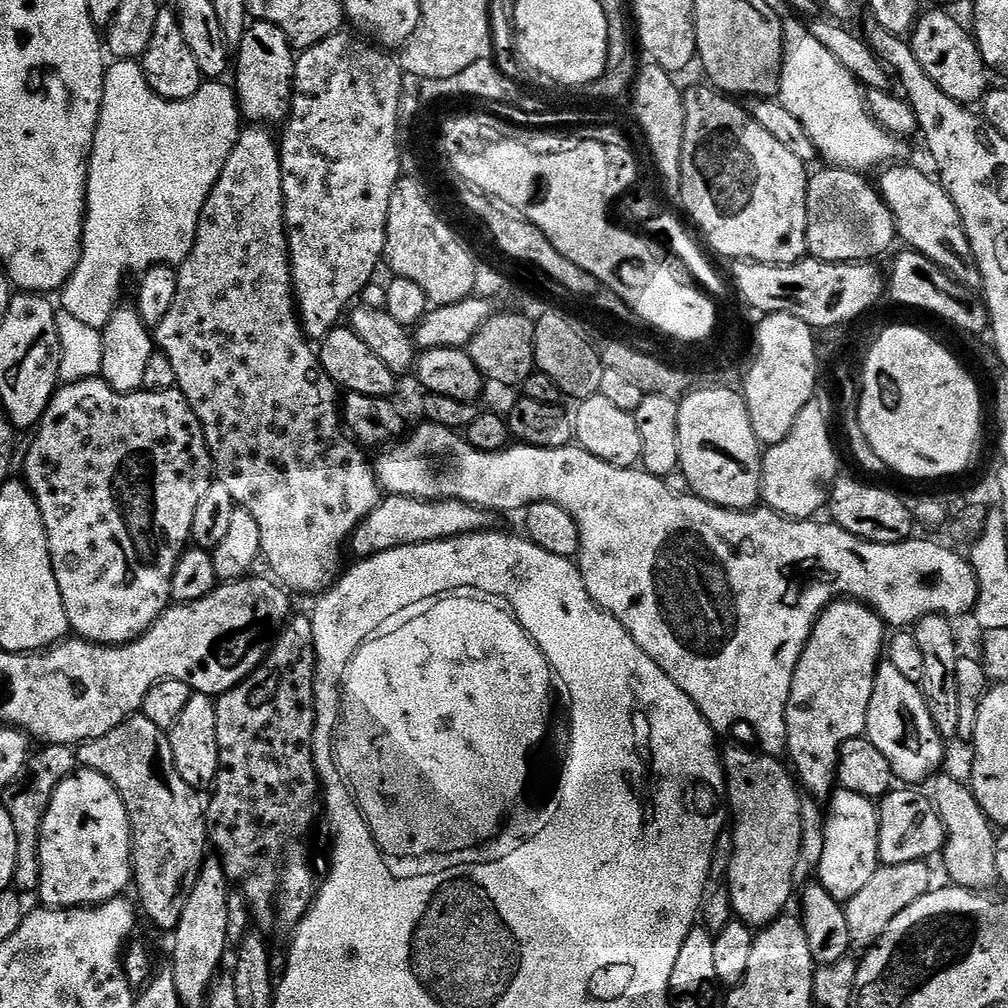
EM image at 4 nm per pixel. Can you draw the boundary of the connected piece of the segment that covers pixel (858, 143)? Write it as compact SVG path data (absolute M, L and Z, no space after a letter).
M792 19L796 20L784 20L784 57L778 99L798 122L802 122L817 153L825 156L829 165L853 170L879 169L889 162L903 161L905 141L887 132L873 118L862 85L818 38L814 38L811 27L800 21L803 19Z

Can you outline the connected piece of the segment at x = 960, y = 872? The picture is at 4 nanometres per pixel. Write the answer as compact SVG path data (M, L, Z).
M939 772L924 780L918 791L934 805L944 824L946 837L942 857L944 856L944 866L951 879L949 881L959 888L991 891L991 887L999 883L996 846L998 836L971 789L947 772Z

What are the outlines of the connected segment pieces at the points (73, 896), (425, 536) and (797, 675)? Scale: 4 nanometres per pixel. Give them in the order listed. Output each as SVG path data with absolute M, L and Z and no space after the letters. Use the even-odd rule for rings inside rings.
M80 770L68 776L54 790L54 794L48 803L48 809L44 815L44 821L40 827L40 886L38 889L39 903L49 908L83 908L93 904L105 904L107 900L113 900L121 895L124 887L133 883L132 875L132 831L126 814L126 806L118 794L118 790L104 777L101 772Z
M385 495L380 504L370 515L356 527L350 537L350 552L356 558L365 558L377 555L386 550L394 550L398 546L410 546L411 544L421 544L422 542L434 542L435 540L445 540L451 536L463 536L465 532L480 532L493 527L493 513L487 508L482 508L477 504L467 504L462 500L419 500L414 496L393 496Z
M837 598L820 613L802 650L798 666L794 670L792 699L788 701L786 710L788 726L786 742L789 753L792 752L792 760L796 763L794 772L799 783L805 789L808 787L813 792L809 793L817 801L827 801L834 791L840 747L848 739L865 735L868 726L868 707L876 681L876 669L880 667L886 652L884 631L886 631L884 621L875 610L868 607L867 603L855 598Z

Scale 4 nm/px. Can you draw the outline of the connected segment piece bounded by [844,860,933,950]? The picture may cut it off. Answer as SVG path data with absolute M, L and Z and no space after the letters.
M922 860L914 862L902 862L901 864L885 864L877 867L876 873L844 904L844 913L846 914L846 926L850 930L850 938L853 945L860 950L867 950L876 943L878 938L906 910L918 897L923 896L929 891L933 883L932 872L928 869L929 865Z

